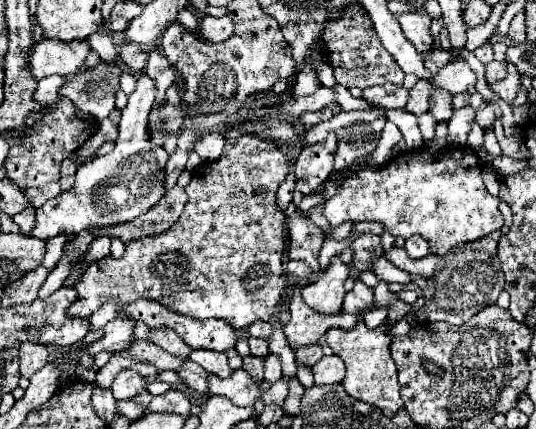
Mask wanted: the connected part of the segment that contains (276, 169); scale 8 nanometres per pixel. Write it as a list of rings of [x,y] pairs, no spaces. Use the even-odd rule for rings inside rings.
[[[244,134],[238,144],[226,144],[218,160],[204,162],[198,168],[200,170],[192,172],[192,180],[186,186],[188,204],[184,206],[182,216],[158,236],[128,242],[120,260],[108,256],[106,260],[92,264],[74,286],[78,298],[72,304],[70,314],[88,318],[104,302],[120,300],[122,304],[130,304],[138,298],[146,298],[198,320],[226,320],[234,330],[242,330],[256,320],[270,320],[274,316],[278,300],[288,286],[282,270],[286,214],[278,210],[276,204],[276,190],[290,170],[286,154],[282,154],[272,140]]]

